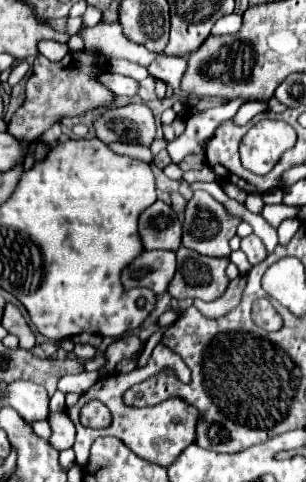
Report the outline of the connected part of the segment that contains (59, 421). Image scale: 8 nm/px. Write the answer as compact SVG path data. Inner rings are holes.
M54 412L54 414L50 414L48 424L50 424L50 428L52 428L52 434L50 434L48 442L50 442L58 452L72 448L74 436L76 436L76 430L74 430L72 420L66 420L64 412Z

